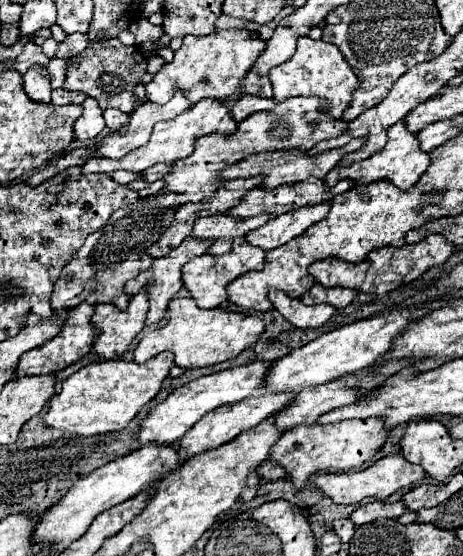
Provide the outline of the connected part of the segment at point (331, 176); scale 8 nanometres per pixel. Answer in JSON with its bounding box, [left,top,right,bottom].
[323,121,429,191]

